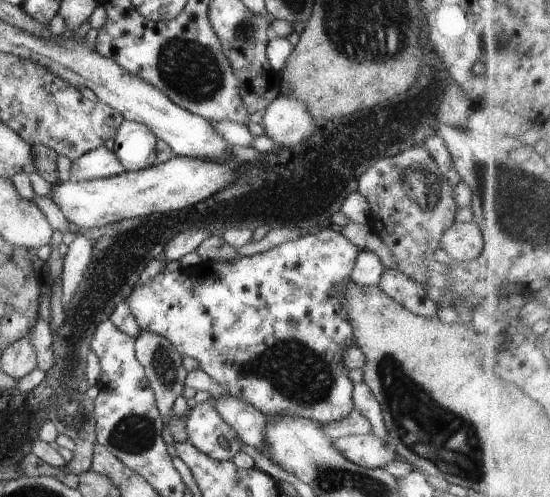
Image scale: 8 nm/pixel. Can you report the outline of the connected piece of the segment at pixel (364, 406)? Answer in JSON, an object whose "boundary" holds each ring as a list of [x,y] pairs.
{"boundary":[[[366,382],[354,383],[354,389],[352,391],[354,400],[354,409],[358,410],[358,413],[362,413],[366,419],[371,423],[373,434],[376,437],[380,437],[382,441],[389,441],[388,429],[384,425],[382,419],[381,405],[378,403],[376,397],[372,393],[372,390]]]}

